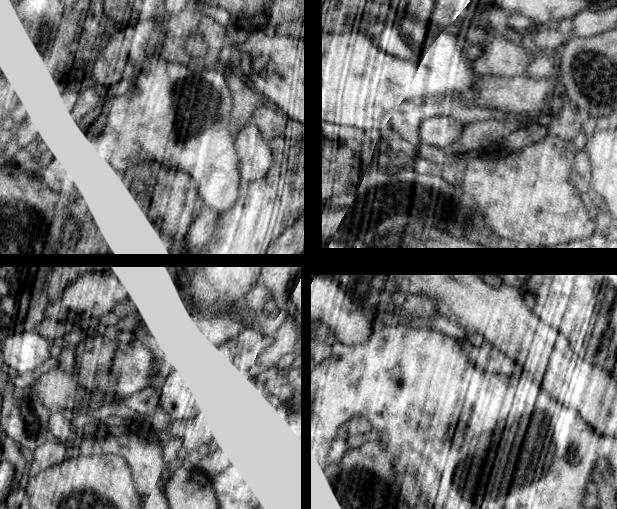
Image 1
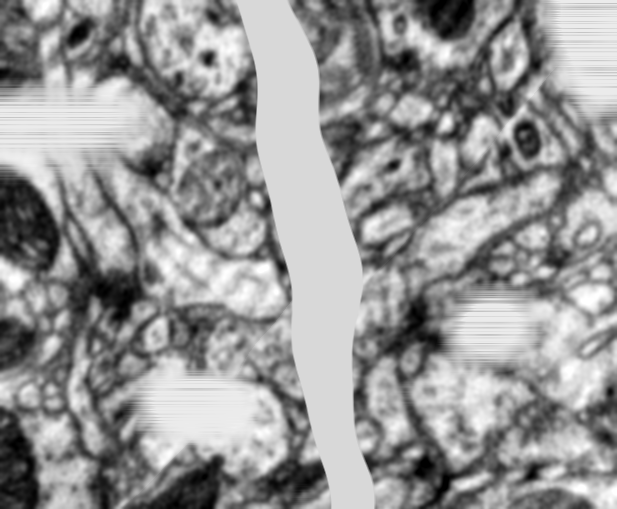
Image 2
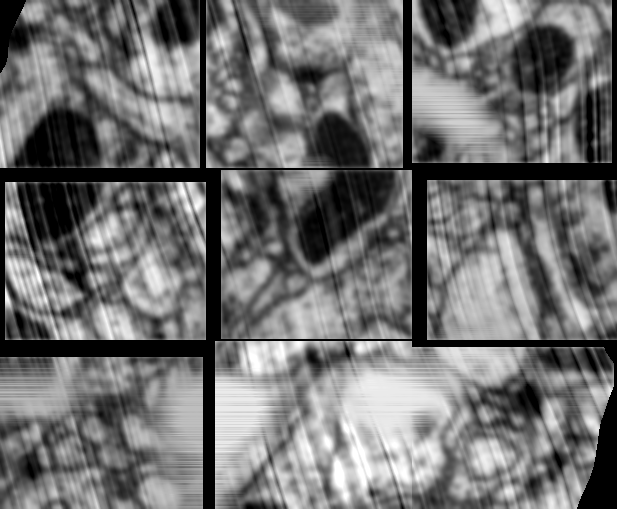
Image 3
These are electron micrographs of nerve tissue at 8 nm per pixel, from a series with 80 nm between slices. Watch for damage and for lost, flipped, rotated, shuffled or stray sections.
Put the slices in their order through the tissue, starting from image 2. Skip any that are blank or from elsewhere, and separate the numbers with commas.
2, 3, 1

